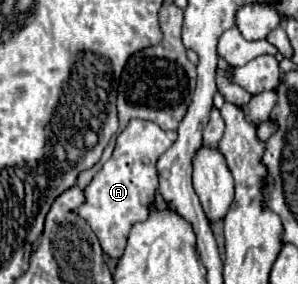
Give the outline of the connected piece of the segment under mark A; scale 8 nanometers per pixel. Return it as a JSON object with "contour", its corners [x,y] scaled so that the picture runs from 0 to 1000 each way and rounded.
{"contour":[[[443,423],[389,493],[376,556],[342,585],[315,634],[289,655],[289,711],[255,739],[302,803],[322,817],[342,880],[383,908],[403,908],[423,866],[436,796],[483,775],[517,732],[517,676],[530,669],[523,563],[591,500],[591,465],[544,458],[517,430]]]}

